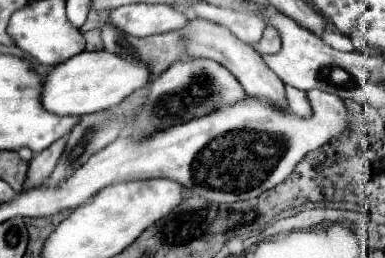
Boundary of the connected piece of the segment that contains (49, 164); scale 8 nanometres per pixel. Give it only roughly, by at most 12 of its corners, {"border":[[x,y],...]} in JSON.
{"border":[[67,140],[35,154],[29,162],[25,188],[43,184],[55,170]]}

